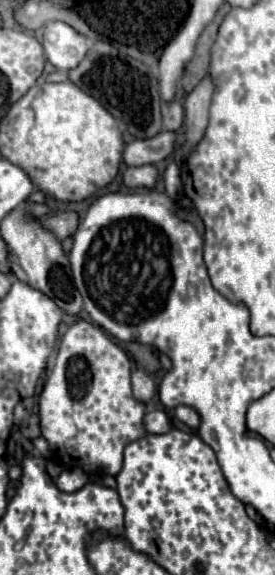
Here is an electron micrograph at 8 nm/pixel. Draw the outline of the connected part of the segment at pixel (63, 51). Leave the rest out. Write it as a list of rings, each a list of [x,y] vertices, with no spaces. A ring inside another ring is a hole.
[[[51,21],[43,31],[43,49],[47,53],[47,59],[59,71],[69,71],[77,67],[79,61],[87,55],[89,41],[67,23]]]

